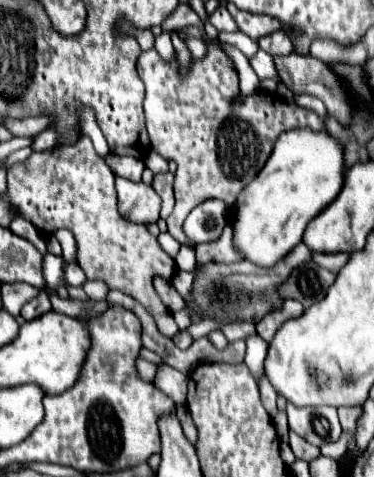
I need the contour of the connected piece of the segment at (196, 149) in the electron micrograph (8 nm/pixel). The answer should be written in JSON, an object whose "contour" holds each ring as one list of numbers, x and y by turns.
{"contour":[[216,39,206,41,206,47,208,53,202,59,194,59,186,75,178,73,178,55,172,61,164,61,156,49,150,49,138,57,138,75,146,85,144,111,146,111,146,127,152,141,152,149,156,153,162,153,162,157,174,159,178,163,176,181,174,181,176,207,172,215,166,219,166,223,168,223,168,233,172,233,172,237,178,239,180,243,192,243,182,231,182,223,190,213,190,209,202,203,204,199,222,199,226,201,226,205,232,205,236,201,236,195,258,175,258,171,268,161,280,133,296,127,308,127,312,131,322,129,322,121,314,111,294,103,286,103,282,101,282,97,278,97,278,93,272,91,258,89,246,97,244,105,230,105,230,99,238,93,238,83,240,83,238,69]]}

